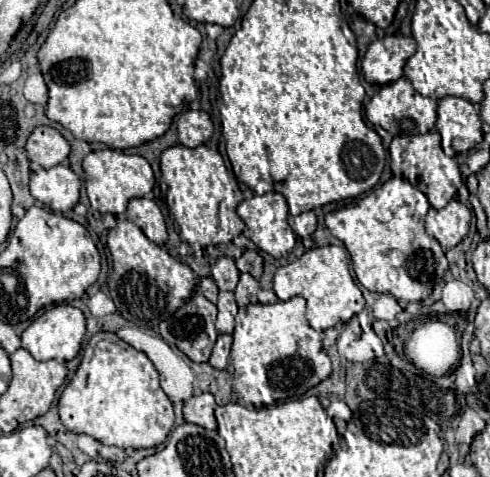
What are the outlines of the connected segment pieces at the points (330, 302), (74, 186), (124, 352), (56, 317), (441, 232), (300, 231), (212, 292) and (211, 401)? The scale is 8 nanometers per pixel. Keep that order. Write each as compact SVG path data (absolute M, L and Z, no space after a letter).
M313 247L305 251L295 263L279 267L273 281L275 295L281 301L291 299L293 295L305 297L306 319L315 331L325 331L339 323L347 323L353 315L357 315L365 307L365 299L361 289L355 285L349 271L349 253L345 247Z
M55 165L49 169L37 169L31 173L31 195L47 209L63 213L77 205L81 181L69 165Z
M95 333L81 357L81 363L67 383L59 399L59 415L63 425L73 433L87 433L103 445L117 445L121 449L155 447L165 441L175 423L175 413L169 397L159 387L159 373L151 359L121 341L115 333Z
M59 303L59 305L43 309L33 319L33 323L21 335L21 347L27 349L37 361L49 361L49 359L69 361L79 353L83 335L85 335L85 317L83 317L83 313L79 309L67 305L67 303Z
M449 201L443 209L429 209L423 217L427 233L433 235L443 249L451 249L469 233L471 211L461 201Z
M305 211L297 217L291 217L291 227L299 237L309 237L317 227L317 217L313 211Z
M201 277L199 279L199 287L201 287L201 293L211 301L211 303L217 303L217 285L211 277Z
M201 393L201 395L193 395L189 401L185 401L183 405L183 417L187 423L205 427L205 429L215 429L217 421L213 417L217 403L215 397L211 393Z

